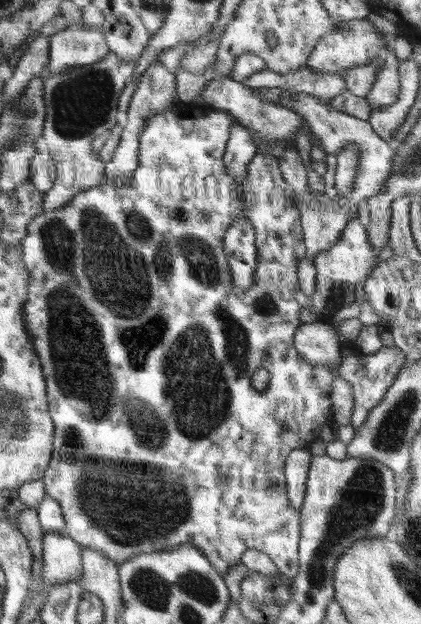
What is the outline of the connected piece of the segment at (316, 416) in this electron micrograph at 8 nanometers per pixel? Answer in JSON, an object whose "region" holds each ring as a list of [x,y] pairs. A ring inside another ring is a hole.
{"region":[[[187,102],[185,105],[177,104],[167,107],[166,110],[160,111],[159,114],[154,114],[149,117],[149,120],[145,123],[144,129],[139,135],[139,166],[137,171],[133,173],[133,178],[130,185],[118,187],[116,184],[106,181],[102,185],[87,189],[78,195],[75,195],[69,202],[60,209],[54,211],[42,212],[36,218],[32,219],[30,226],[28,226],[27,234],[22,238],[19,243],[21,249],[21,258],[26,266],[26,271],[28,272],[29,284],[28,284],[28,297],[25,301],[23,309],[23,318],[25,326],[27,327],[27,334],[30,337],[32,345],[35,347],[36,355],[39,357],[42,371],[45,377],[45,384],[47,387],[47,402],[48,411],[52,423],[54,423],[54,438],[52,447],[51,461],[44,472],[44,477],[42,477],[41,482],[46,495],[54,498],[62,508],[63,518],[65,521],[65,532],[70,535],[70,537],[79,543],[83,548],[87,548],[96,552],[99,552],[102,556],[116,562],[118,565],[125,563],[128,559],[136,556],[137,554],[153,553],[156,551],[174,550],[179,546],[184,544],[192,544],[196,547],[205,557],[210,561],[212,567],[221,575],[225,576],[233,567],[241,563],[240,558],[242,555],[249,550],[256,550],[264,553],[272,559],[272,563],[277,565],[280,574],[287,575],[290,578],[294,578],[299,572],[299,539],[301,534],[301,523],[299,510],[294,509],[289,502],[287,497],[287,483],[285,481],[285,464],[286,459],[288,459],[288,454],[290,452],[304,447],[309,447],[315,441],[318,441],[318,436],[320,436],[320,430],[324,424],[332,424],[332,402],[329,394],[332,391],[334,378],[344,378],[352,386],[352,395],[354,407],[352,408],[351,425],[354,429],[361,427],[366,421],[369,411],[376,407],[382,398],[386,395],[388,388],[393,384],[395,377],[399,374],[399,371],[405,363],[405,353],[399,348],[390,346],[387,349],[380,349],[376,353],[365,354],[362,351],[357,350],[355,353],[347,353],[342,355],[340,365],[334,370],[330,369],[328,366],[324,369],[319,369],[318,365],[308,363],[305,359],[300,357],[300,354],[296,351],[293,344],[293,337],[295,331],[301,326],[302,321],[300,320],[300,311],[302,309],[310,309],[315,311],[316,314],[326,312],[328,315],[330,313],[334,314],[340,308],[342,308],[345,301],[344,289],[347,287],[352,287],[357,281],[366,279],[370,275],[371,271],[380,263],[380,257],[376,255],[370,244],[368,243],[368,236],[365,234],[365,228],[360,224],[360,219],[348,219],[348,225],[344,227],[343,233],[340,239],[336,240],[334,247],[329,250],[324,250],[319,254],[316,254],[313,259],[313,264],[315,265],[316,278],[315,278],[315,291],[311,296],[306,296],[302,290],[300,290],[300,284],[298,283],[298,263],[307,251],[304,245],[304,234],[301,226],[301,213],[299,210],[296,194],[294,193],[293,187],[288,185],[284,178],[282,177],[279,161],[277,156],[281,155],[280,151],[282,149],[287,149],[288,147],[294,148],[292,142],[286,140],[274,140],[271,142],[259,141],[259,135],[252,129],[249,130],[251,138],[255,141],[257,154],[250,160],[247,167],[247,176],[243,181],[235,181],[232,179],[226,171],[223,155],[225,154],[225,149],[227,146],[227,141],[229,140],[229,133],[231,130],[231,125],[233,125],[233,116],[228,114],[226,111],[220,111],[212,108],[210,105],[201,102]],[[236,217],[246,217],[250,221],[250,225],[255,231],[255,246],[257,249],[257,264],[253,275],[252,287],[248,289],[243,289],[240,291],[235,288],[232,283],[232,274],[230,271],[230,266],[228,265],[225,253],[223,252],[223,237],[225,236],[226,230],[234,223]],[[262,367],[266,369],[269,375],[269,382],[267,387],[263,391],[258,391],[252,386],[251,377],[254,375],[254,371]]]}

